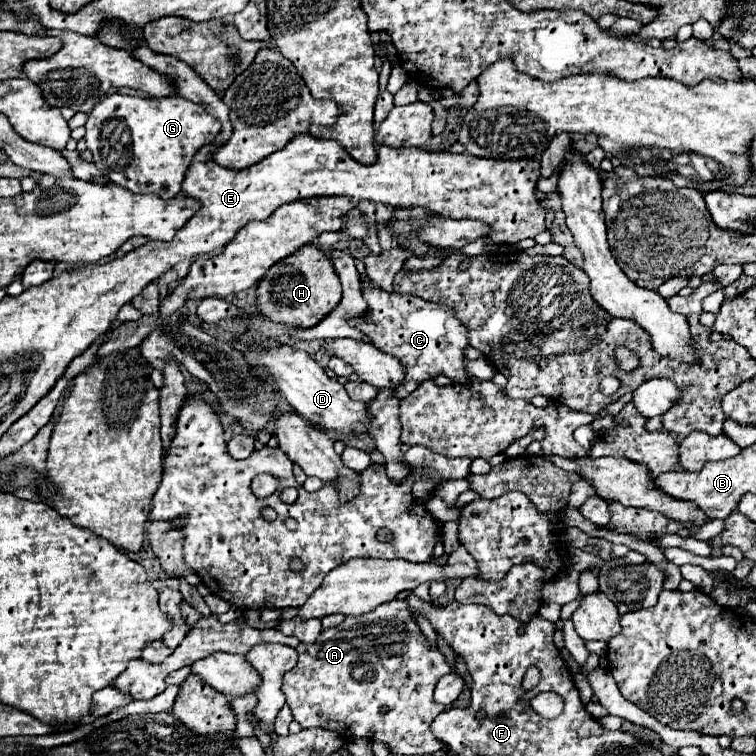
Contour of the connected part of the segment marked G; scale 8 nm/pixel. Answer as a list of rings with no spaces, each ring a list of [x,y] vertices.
[[[113,93],[105,95],[93,107],[85,129],[93,163],[111,183],[133,193],[155,193],[161,199],[173,199],[181,191],[185,169],[195,151],[215,139],[221,131],[221,123],[201,105],[179,95],[153,99]]]

